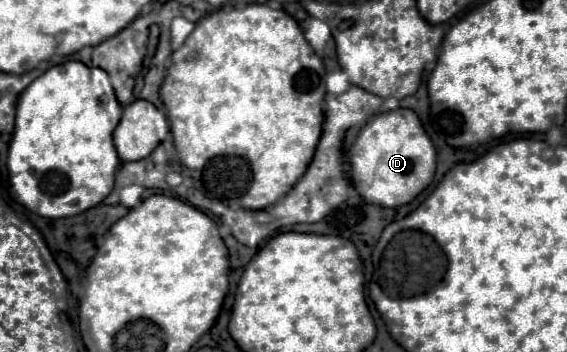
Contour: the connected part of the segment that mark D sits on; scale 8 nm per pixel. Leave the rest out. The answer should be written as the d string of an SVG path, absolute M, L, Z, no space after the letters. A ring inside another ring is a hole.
M398 108L376 114L360 130L350 150L350 180L366 202L378 206L402 206L412 202L434 178L436 150L416 112Z

